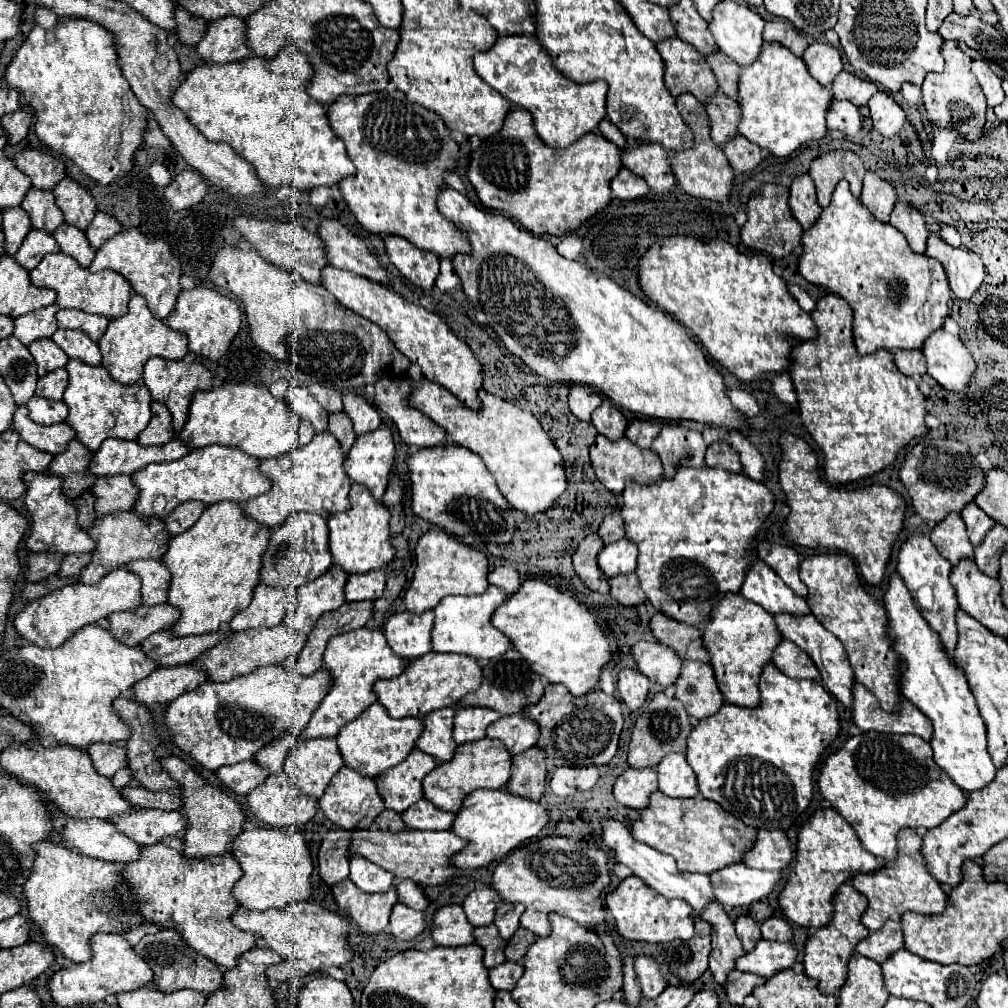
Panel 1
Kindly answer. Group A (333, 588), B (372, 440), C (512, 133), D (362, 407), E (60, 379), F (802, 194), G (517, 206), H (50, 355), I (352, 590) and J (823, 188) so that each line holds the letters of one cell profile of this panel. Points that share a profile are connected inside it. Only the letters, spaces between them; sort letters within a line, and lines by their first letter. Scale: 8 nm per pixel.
A
B
C G
D
E
F
H
I
J

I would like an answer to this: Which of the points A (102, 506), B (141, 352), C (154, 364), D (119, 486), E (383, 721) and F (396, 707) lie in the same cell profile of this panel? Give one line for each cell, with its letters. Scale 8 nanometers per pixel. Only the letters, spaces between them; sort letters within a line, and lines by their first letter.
A D
B
C
E
F

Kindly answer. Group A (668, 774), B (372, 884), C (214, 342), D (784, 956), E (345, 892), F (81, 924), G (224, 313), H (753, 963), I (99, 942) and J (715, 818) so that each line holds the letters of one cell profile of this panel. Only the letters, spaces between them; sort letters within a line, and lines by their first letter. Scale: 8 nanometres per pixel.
A
B
C G
D H
E
F
I
J

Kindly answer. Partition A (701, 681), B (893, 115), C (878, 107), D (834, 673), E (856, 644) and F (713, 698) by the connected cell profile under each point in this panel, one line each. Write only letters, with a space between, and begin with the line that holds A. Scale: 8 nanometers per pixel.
A F
B C
D
E

